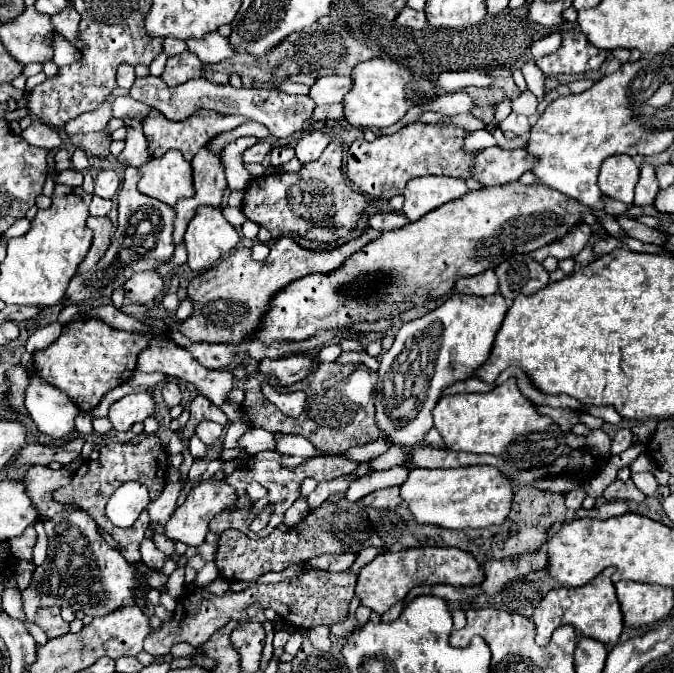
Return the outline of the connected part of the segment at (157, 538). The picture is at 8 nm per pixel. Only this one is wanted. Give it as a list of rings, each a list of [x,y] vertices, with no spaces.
[[[155,533],[153,535],[153,543],[157,545],[157,549],[161,549],[163,553],[167,553],[169,557],[175,553],[175,545],[165,537],[165,535],[159,535],[159,533]]]

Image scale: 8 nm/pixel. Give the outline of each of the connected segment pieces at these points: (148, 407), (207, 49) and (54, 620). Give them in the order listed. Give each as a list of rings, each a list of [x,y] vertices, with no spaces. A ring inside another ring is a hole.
[[[133,393],[111,405],[109,421],[115,431],[129,431],[135,423],[143,423],[155,415],[155,399],[151,393]]]
[[[219,31],[207,33],[207,37],[201,37],[201,39],[189,39],[187,47],[203,63],[221,63],[223,59],[229,59],[235,53],[227,37],[223,37]]]
[[[45,607],[39,609],[35,615],[35,623],[49,635],[49,637],[61,637],[69,631],[69,623],[63,621],[59,607]]]

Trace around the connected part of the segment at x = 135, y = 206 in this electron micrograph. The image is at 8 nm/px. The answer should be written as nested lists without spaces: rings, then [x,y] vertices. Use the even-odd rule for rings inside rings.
[[[131,167],[125,169],[125,181],[119,193],[119,227],[113,235],[111,247],[107,253],[101,257],[101,261],[95,265],[95,269],[75,275],[71,283],[67,285],[65,297],[79,305],[83,301],[99,301],[99,299],[109,299],[111,293],[125,285],[125,281],[137,273],[137,271],[151,271],[157,269],[159,265],[171,261],[175,245],[173,245],[173,221],[175,221],[175,209],[169,205],[163,205],[161,201],[147,197],[139,193],[137,189],[139,183],[139,169]]]

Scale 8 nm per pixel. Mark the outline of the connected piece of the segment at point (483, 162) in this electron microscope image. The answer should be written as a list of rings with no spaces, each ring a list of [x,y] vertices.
[[[491,147],[491,149],[483,149],[477,155],[473,177],[485,187],[503,185],[503,183],[519,181],[519,177],[531,171],[533,165],[535,165],[535,157],[531,157],[527,149]]]

